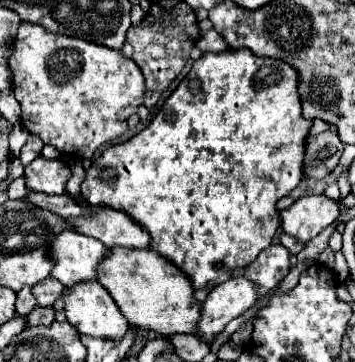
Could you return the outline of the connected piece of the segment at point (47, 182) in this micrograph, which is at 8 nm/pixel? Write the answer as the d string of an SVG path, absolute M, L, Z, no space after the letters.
M38 156L32 164L26 166L26 184L32 192L64 194L70 176L72 172L62 160L46 160Z

